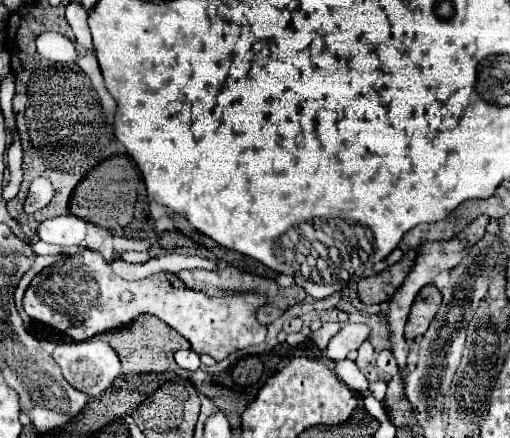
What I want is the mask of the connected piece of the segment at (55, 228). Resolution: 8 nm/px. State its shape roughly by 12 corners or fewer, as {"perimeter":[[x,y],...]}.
{"perimeter":[[58,215],[40,223],[46,243],[72,247],[86,237],[86,221]]}

